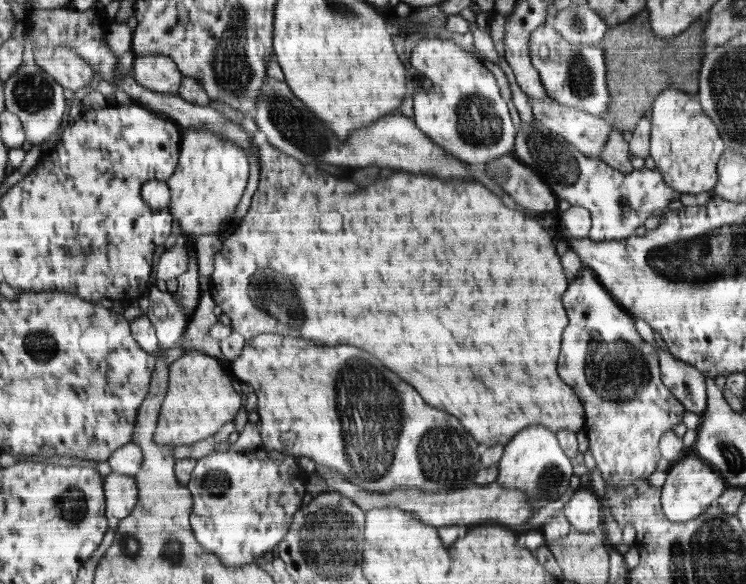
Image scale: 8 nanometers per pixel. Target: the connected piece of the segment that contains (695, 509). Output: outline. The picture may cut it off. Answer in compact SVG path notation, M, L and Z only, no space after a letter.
M684 456L667 470L667 479L660 490L661 509L665 518L678 524L698 520L708 512L708 506L726 490L724 481L725 478L720 478L703 459Z

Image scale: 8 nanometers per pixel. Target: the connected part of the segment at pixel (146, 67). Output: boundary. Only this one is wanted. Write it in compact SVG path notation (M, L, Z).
M162 55L135 57L132 72L136 82L146 90L162 94L177 94L184 84L185 77L177 63Z

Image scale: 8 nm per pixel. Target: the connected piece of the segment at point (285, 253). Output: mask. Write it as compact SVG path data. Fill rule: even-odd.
M246 118L241 123L248 132L253 132L254 142L260 149L259 186L248 212L237 221L235 229L223 237L222 249L214 256L214 272L209 276L212 300L222 308L226 316L230 317L231 328L234 331L242 334L245 340L260 334L279 334L296 338L300 336L300 328L304 324L302 306L306 306L306 338L314 338L316 342L322 342L328 346L346 342L362 350L370 350L370 354L374 354L388 370L402 374L406 382L410 382L412 386L418 386L418 390L422 390L422 398L426 398L430 406L438 406L440 410L446 410L456 418L462 418L462 422L466 422L466 430L487 447L505 445L526 426L546 426L555 433L560 430L576 433L584 428L585 407L582 406L581 399L577 397L573 387L570 388L560 380L556 370L562 332L569 322L569 313L566 312L565 303L562 302L564 298L562 294L568 292L570 283L560 264L560 256L556 254L556 248L552 244L552 236L540 226L540 222L530 220L522 212L514 212L512 208L502 204L502 200L496 194L492 194L493 191L486 190L482 183L440 180L430 174L394 172L384 180L376 180L376 184L370 184L368 188L358 190L348 180L328 176L326 171L320 170L316 165L307 165L289 154L282 153L282 150L266 141L264 133L258 129L256 121L254 122L252 118Z

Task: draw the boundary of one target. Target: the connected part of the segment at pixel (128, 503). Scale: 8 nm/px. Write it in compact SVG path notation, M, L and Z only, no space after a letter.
M114 471L105 476L105 498L108 500L109 529L116 531L138 502L138 486L134 477Z

